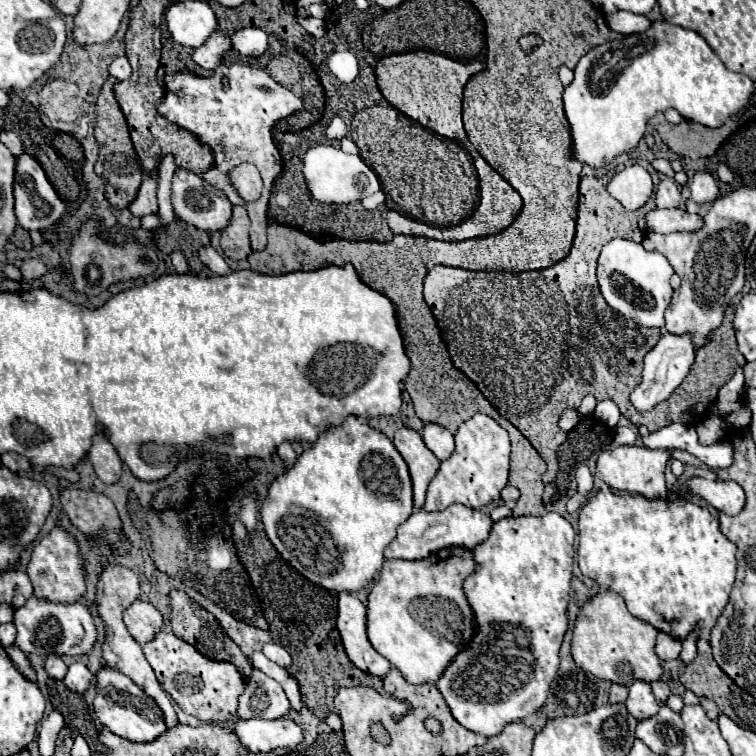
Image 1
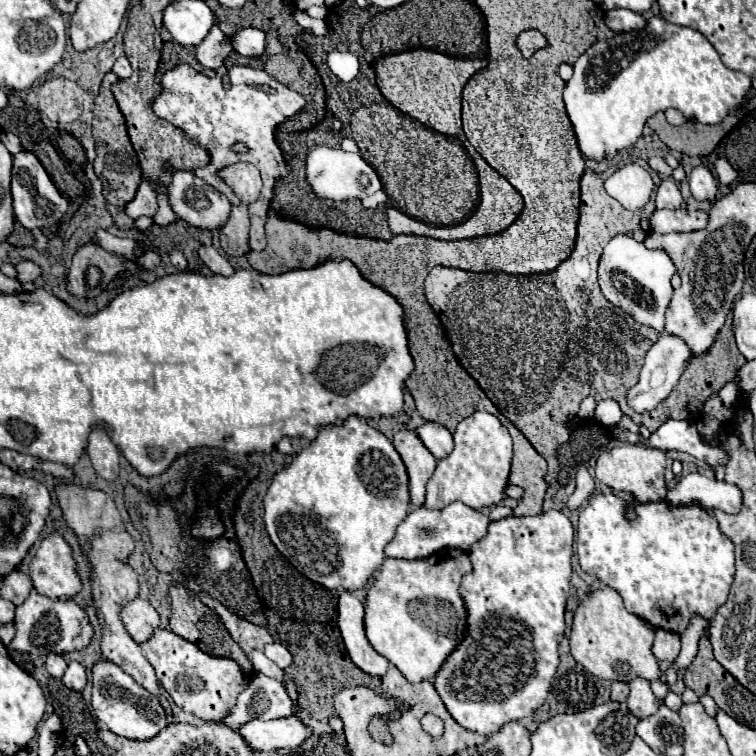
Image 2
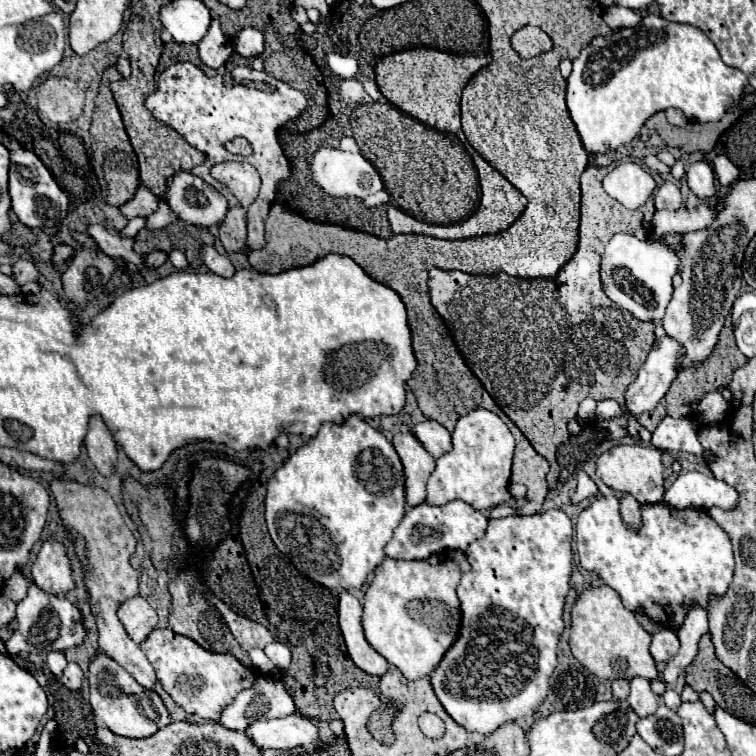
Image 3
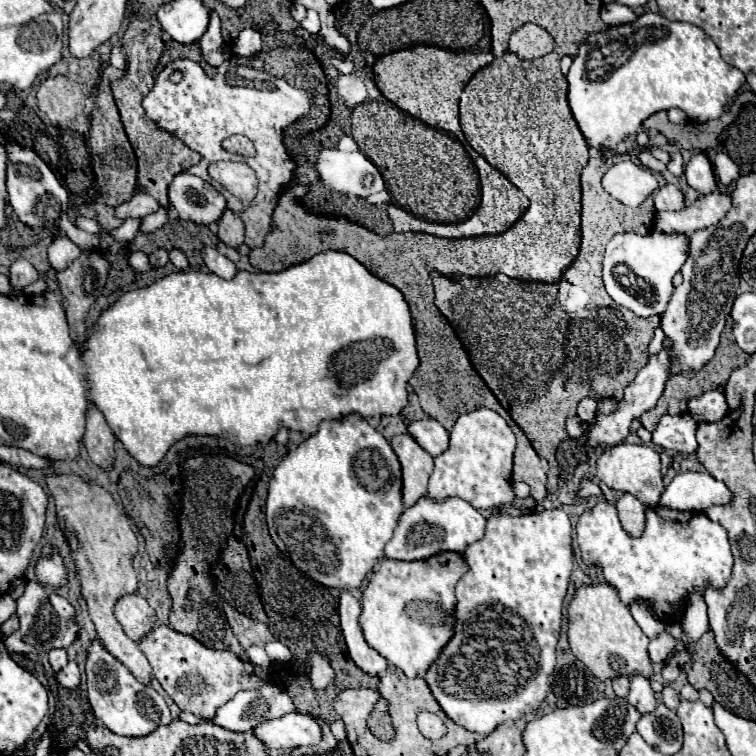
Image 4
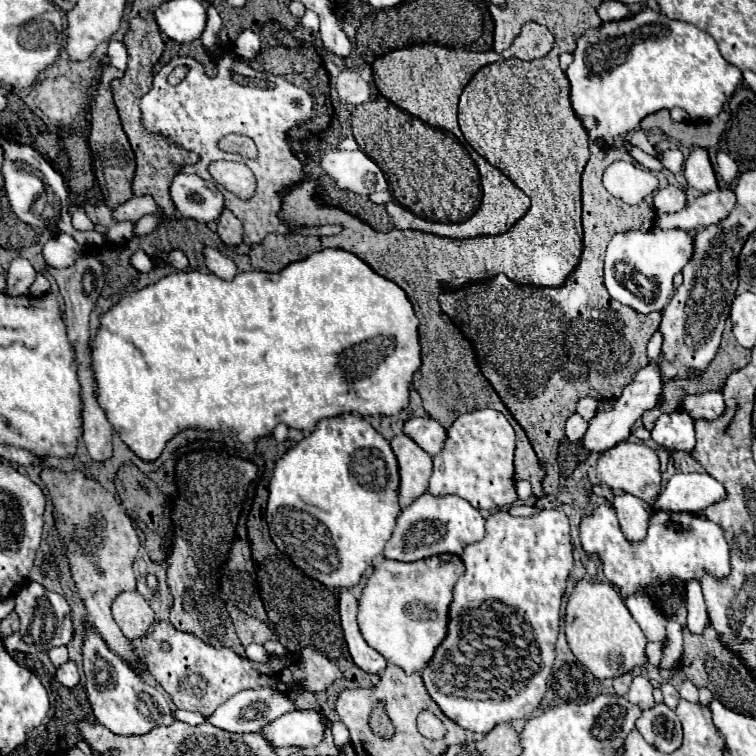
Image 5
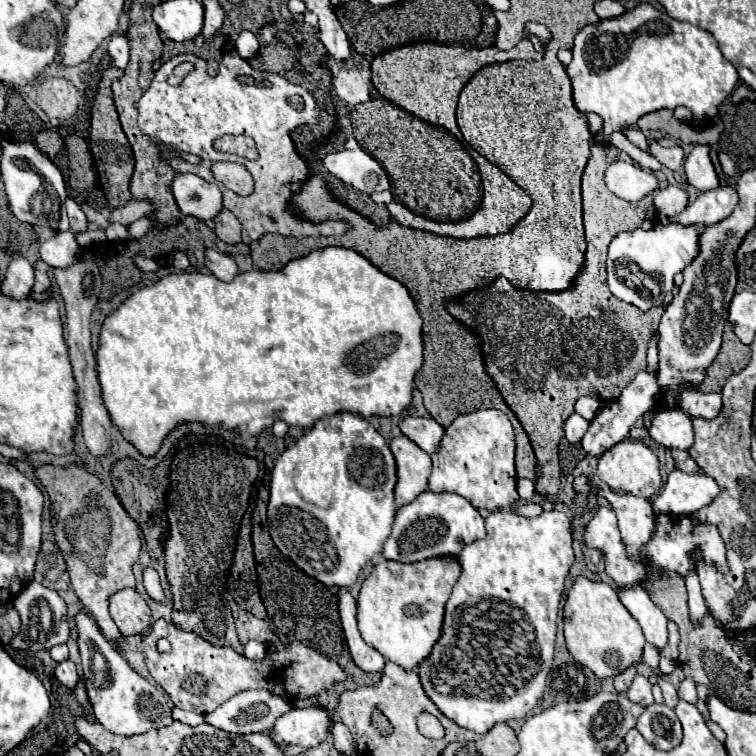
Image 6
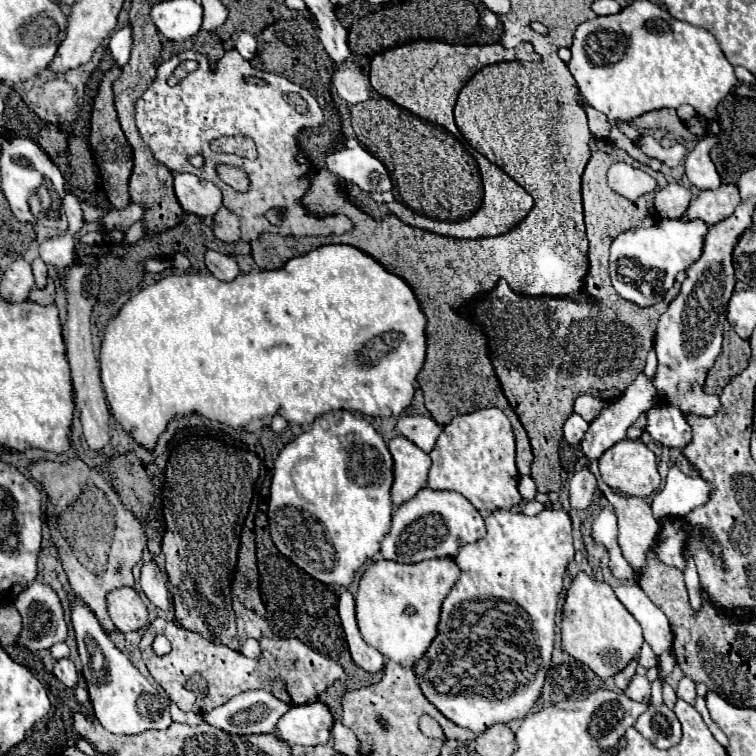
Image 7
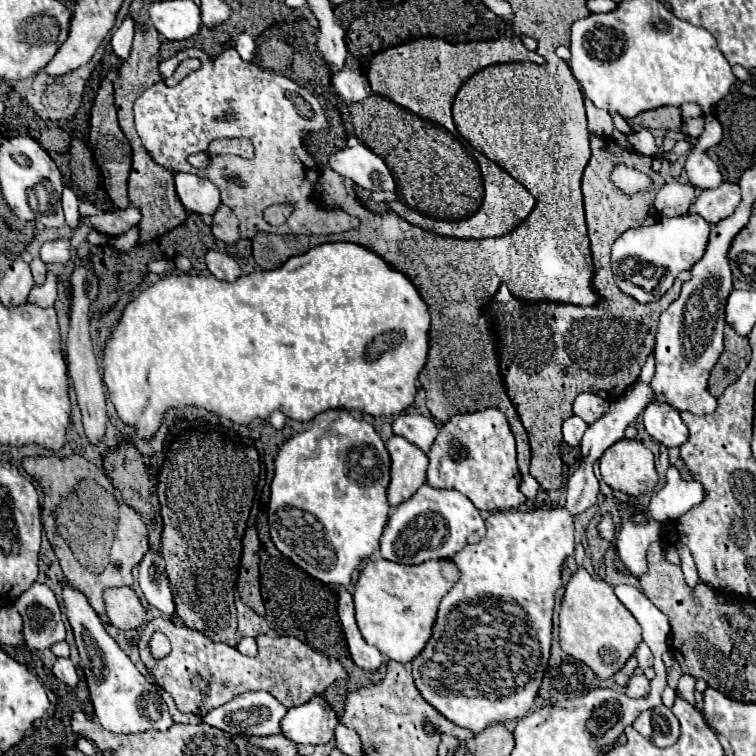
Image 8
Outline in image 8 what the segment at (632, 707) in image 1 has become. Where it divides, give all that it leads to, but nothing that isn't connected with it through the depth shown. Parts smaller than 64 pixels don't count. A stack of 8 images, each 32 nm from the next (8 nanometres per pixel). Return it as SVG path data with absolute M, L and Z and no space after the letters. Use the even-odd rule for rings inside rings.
M634 674L628 682L628 686L624 688L624 692L630 696L630 698L646 698L648 692L650 692L650 680L642 674Z

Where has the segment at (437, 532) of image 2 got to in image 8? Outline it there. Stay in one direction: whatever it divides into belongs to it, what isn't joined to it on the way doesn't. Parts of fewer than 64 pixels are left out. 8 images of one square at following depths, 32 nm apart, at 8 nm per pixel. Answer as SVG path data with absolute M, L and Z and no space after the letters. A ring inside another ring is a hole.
M424 484L410 500L392 510L380 540L380 554L398 564L422 564L426 560L454 558L464 546L482 540L484 534L484 520L464 494Z

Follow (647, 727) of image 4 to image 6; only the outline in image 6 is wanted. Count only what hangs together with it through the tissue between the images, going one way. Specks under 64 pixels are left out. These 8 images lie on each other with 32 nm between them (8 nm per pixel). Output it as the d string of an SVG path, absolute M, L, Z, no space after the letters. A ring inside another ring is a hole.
M666 704L648 706L636 722L636 730L658 750L672 750L682 740L682 726Z

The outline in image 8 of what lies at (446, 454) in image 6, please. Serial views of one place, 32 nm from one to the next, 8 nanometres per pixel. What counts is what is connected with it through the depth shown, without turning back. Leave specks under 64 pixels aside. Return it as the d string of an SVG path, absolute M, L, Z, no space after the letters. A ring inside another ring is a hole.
M498 408L472 414L456 414L440 428L432 444L428 484L462 492L478 510L510 510L526 502L520 492L520 472L516 464L516 444L506 416Z

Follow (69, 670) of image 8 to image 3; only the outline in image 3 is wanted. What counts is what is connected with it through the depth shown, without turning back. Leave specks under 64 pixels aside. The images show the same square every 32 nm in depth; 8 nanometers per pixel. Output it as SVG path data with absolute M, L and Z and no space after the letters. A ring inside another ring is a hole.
M68 662L68 666L66 666L60 682L62 682L66 688L70 688L70 690L80 690L80 688L82 688L82 680L84 680L82 668L80 668L76 662Z

